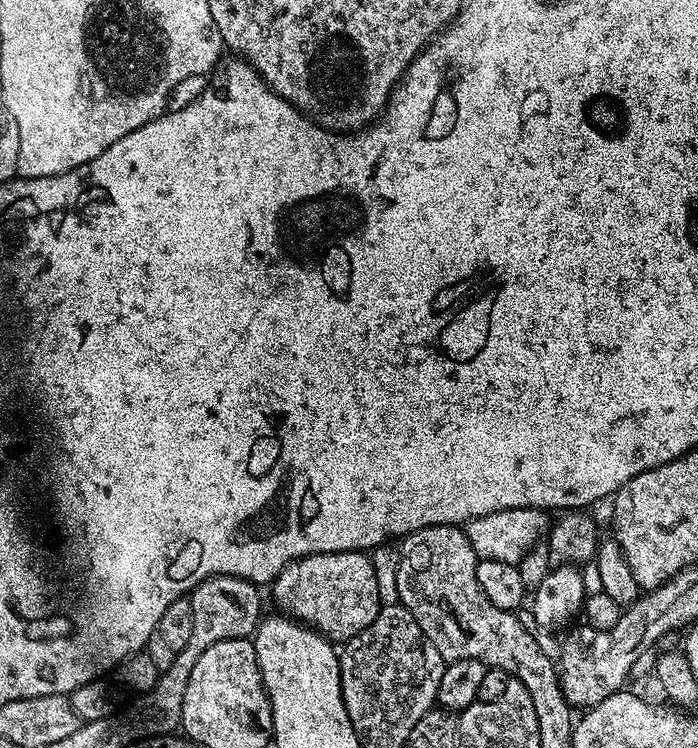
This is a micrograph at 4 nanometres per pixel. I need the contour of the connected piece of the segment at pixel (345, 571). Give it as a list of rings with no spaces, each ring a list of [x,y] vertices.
[[[329,552],[322,556],[306,556],[303,560],[288,565],[276,577],[275,587],[284,588],[284,604],[289,613],[301,623],[316,629],[322,636],[327,636],[333,642],[347,642],[359,632],[372,625],[374,618],[381,610],[378,582],[376,581],[376,564],[371,555],[359,552]]]

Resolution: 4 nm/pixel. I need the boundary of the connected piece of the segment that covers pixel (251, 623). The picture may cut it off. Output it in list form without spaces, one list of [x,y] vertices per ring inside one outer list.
[[[209,576],[196,585],[190,593],[192,599],[192,625],[188,628],[188,641],[184,649],[175,653],[172,667],[159,673],[159,683],[164,686],[187,684],[198,658],[210,650],[210,646],[224,644],[228,640],[248,640],[262,619],[257,585],[249,584],[238,576]]]

